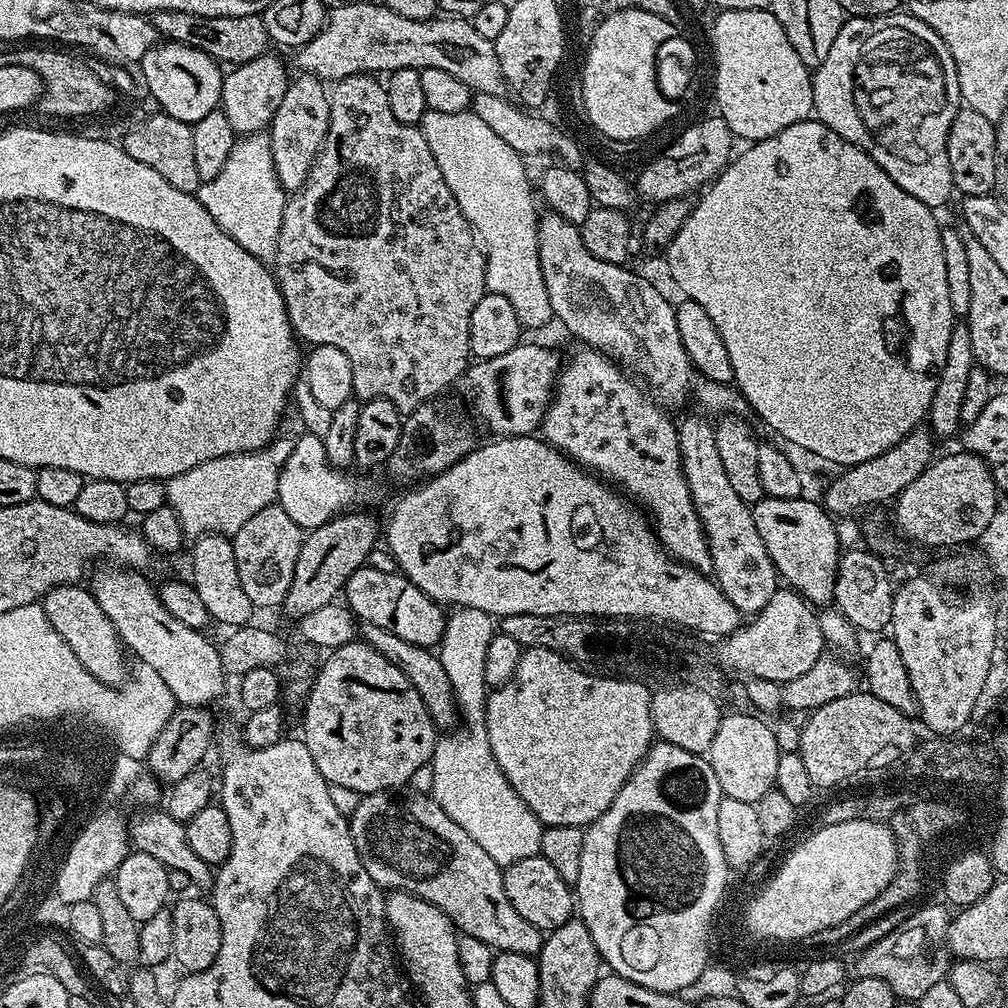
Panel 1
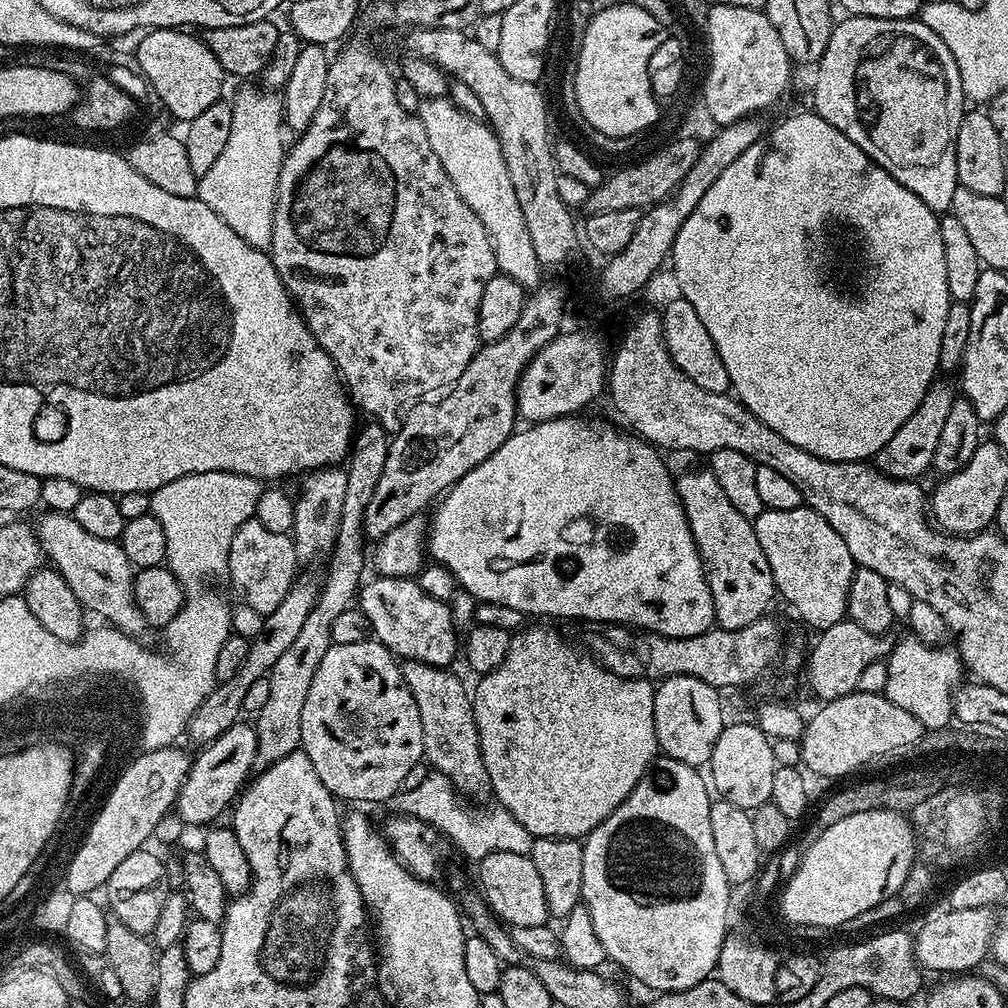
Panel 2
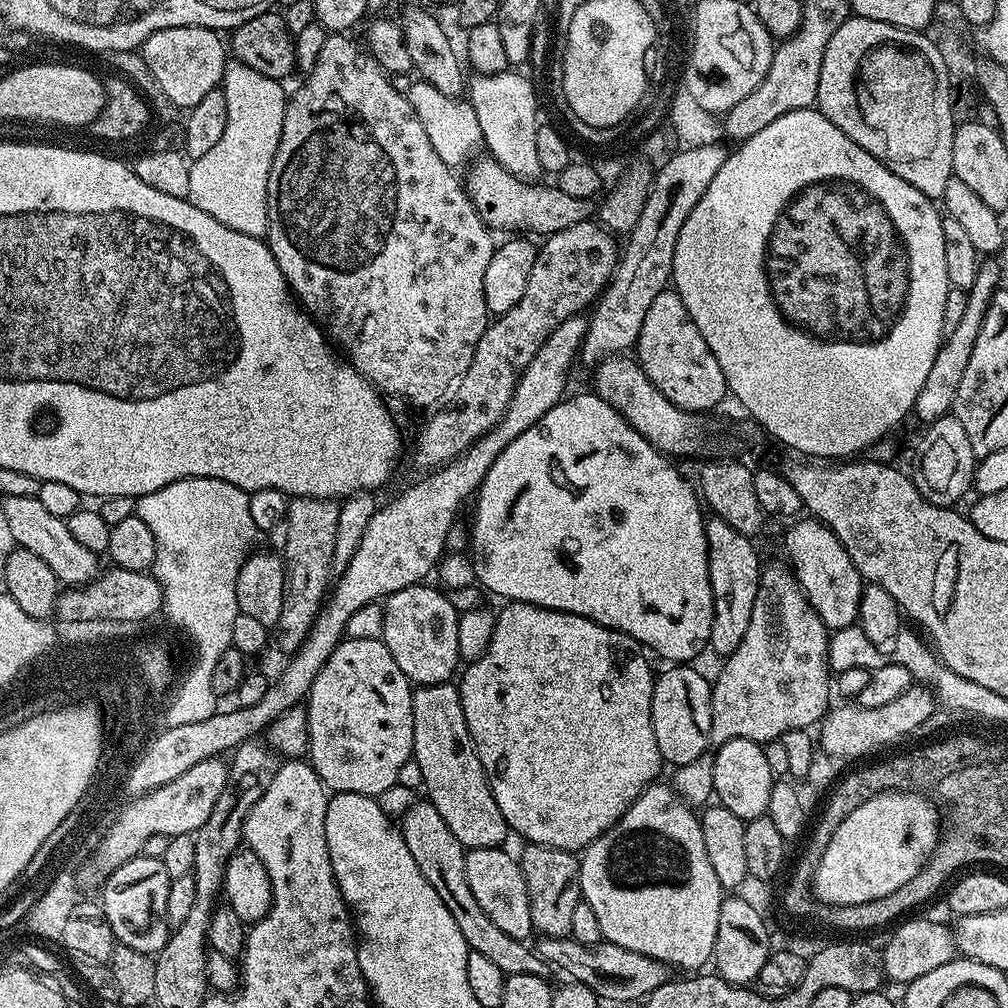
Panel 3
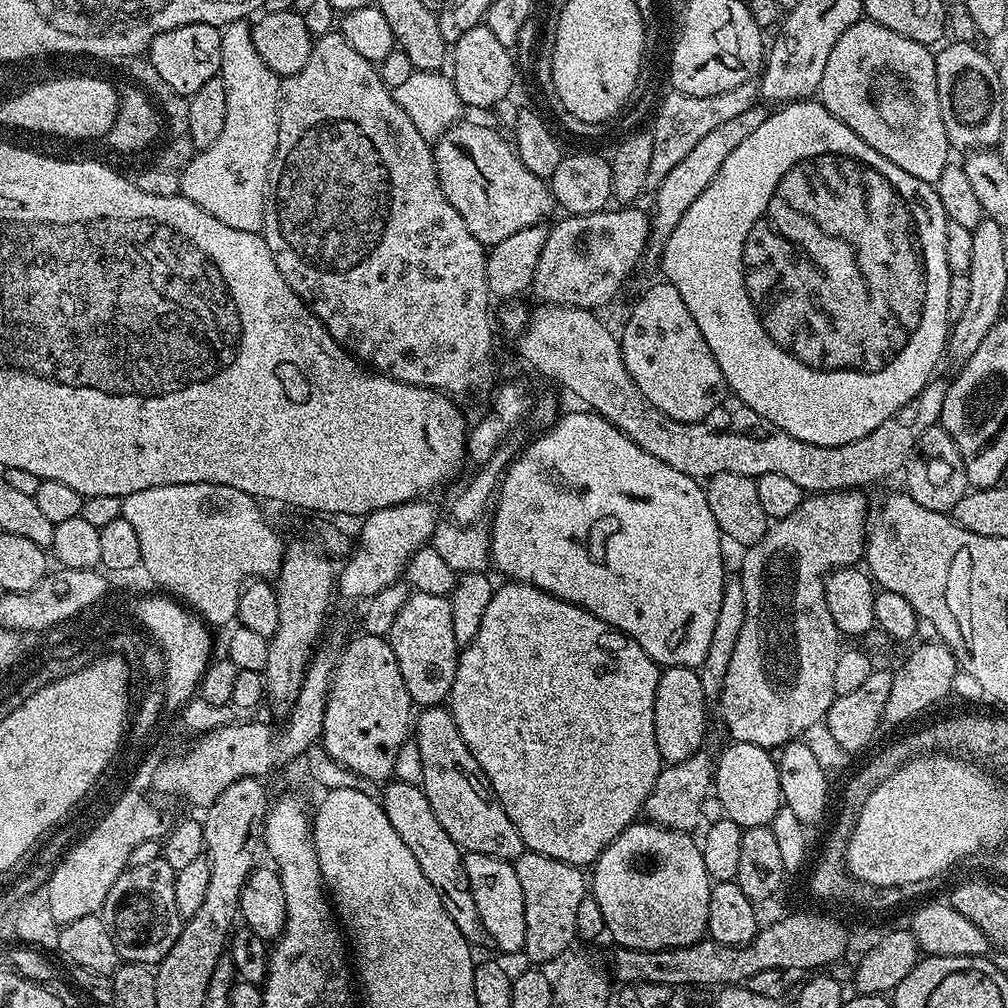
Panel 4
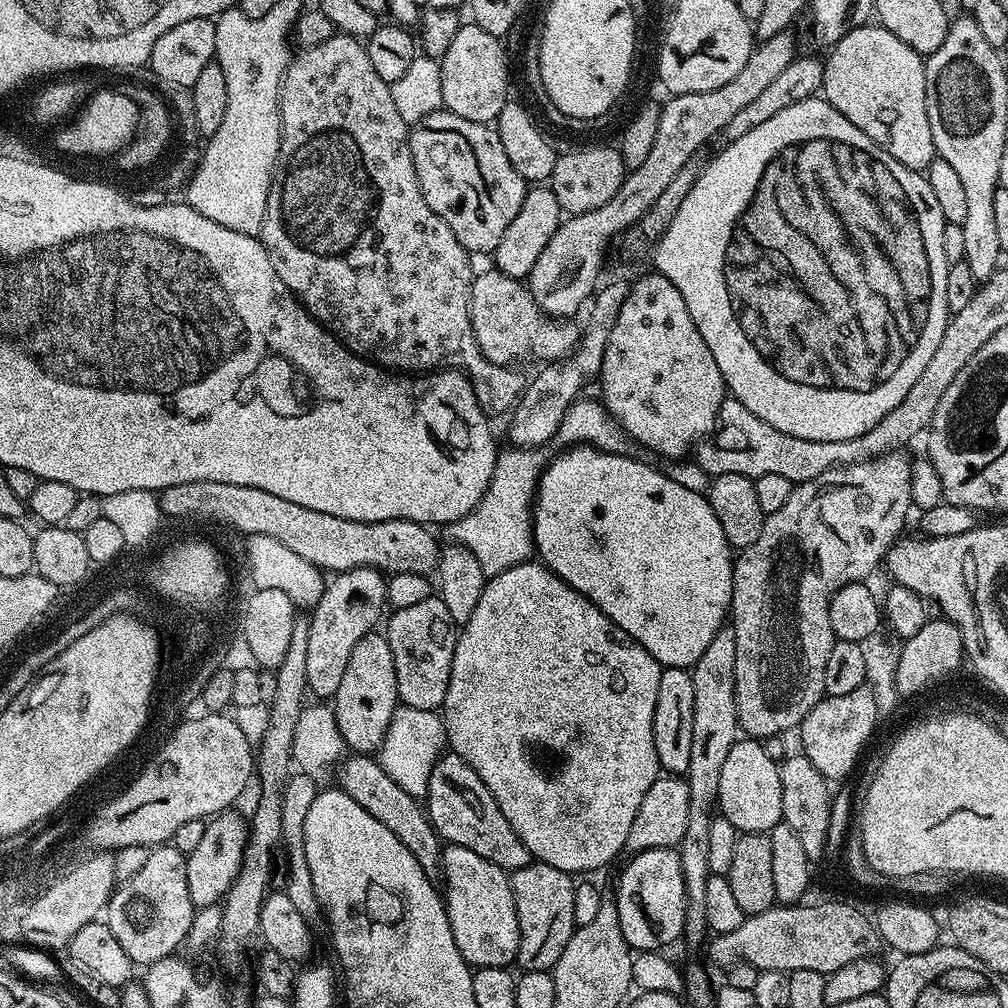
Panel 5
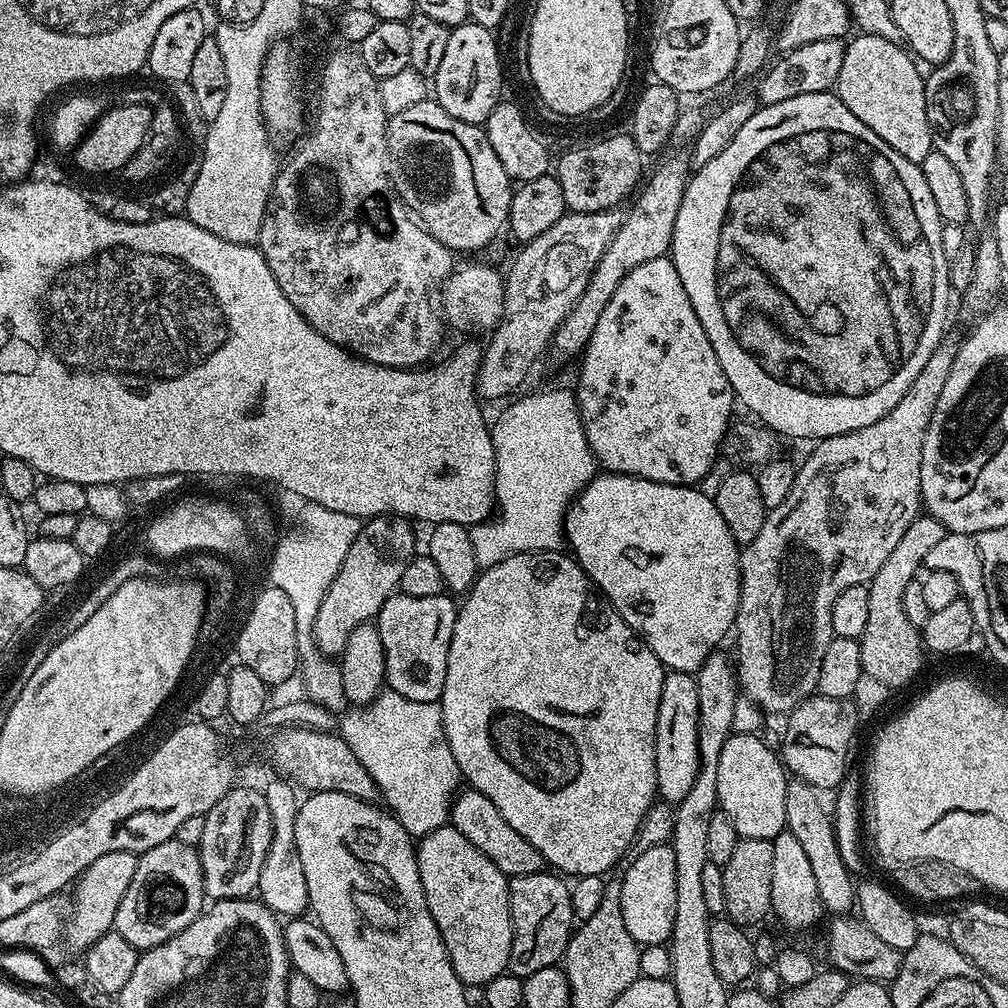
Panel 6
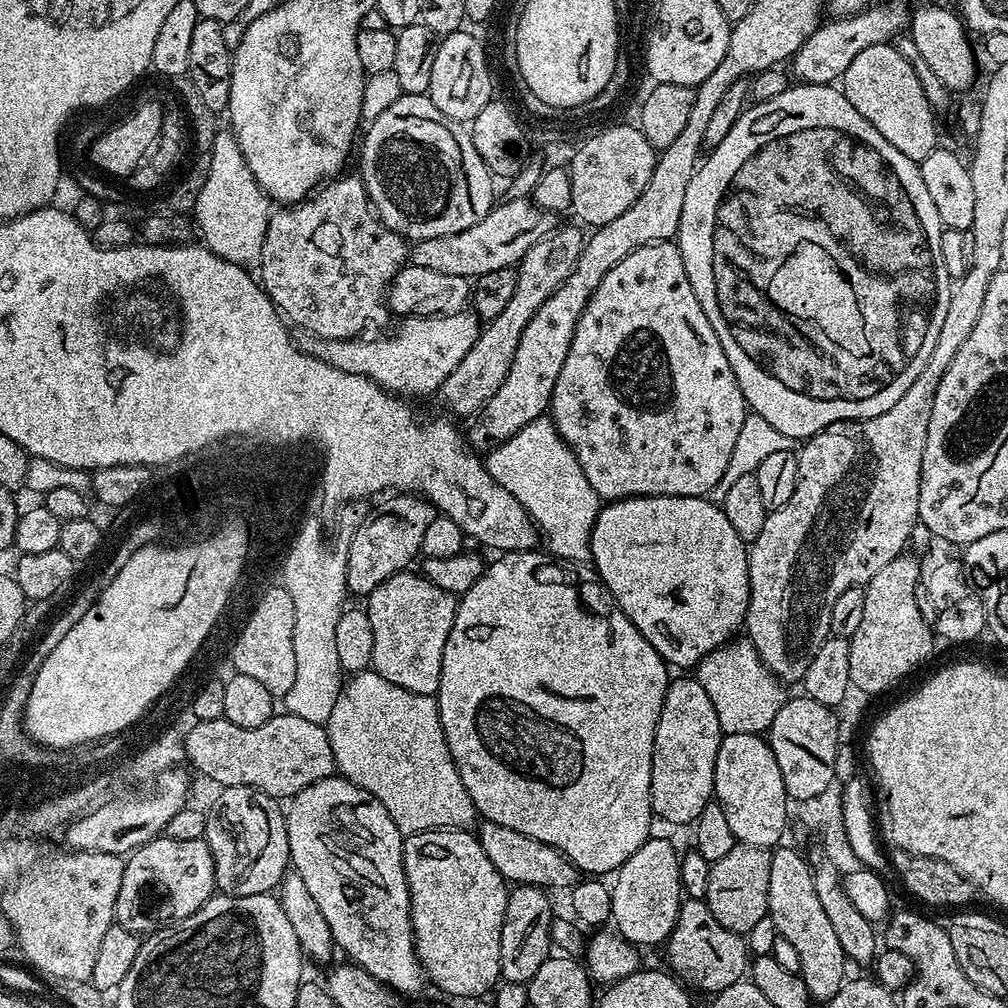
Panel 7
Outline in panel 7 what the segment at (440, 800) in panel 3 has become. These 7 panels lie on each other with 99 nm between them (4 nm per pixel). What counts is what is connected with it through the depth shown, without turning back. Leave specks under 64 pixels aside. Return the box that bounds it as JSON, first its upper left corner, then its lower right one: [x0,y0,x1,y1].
[478,820,582,890]

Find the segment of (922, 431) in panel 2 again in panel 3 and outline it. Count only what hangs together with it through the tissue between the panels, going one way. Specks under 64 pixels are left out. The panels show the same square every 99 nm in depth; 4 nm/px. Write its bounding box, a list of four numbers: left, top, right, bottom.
[914,259,1002,425]

